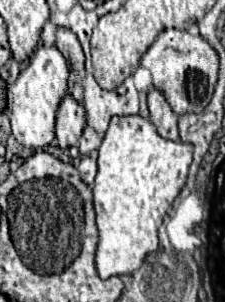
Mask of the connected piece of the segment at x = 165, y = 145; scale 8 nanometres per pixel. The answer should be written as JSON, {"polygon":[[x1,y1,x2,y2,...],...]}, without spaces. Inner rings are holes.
{"polygon":[[139,114,111,118,99,146,99,170,93,184,99,230,95,266,101,278,133,274,143,264,145,256,157,250,157,230,185,186,191,156,191,144,161,138,153,122]]}

